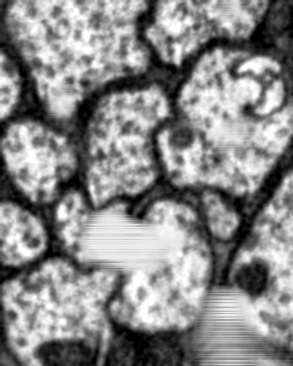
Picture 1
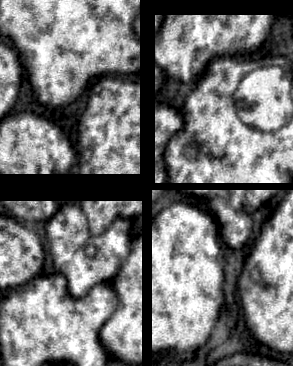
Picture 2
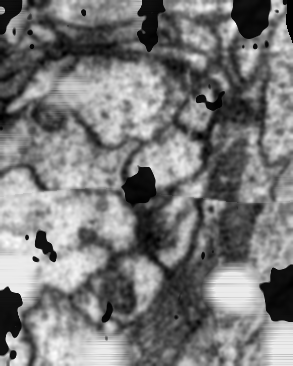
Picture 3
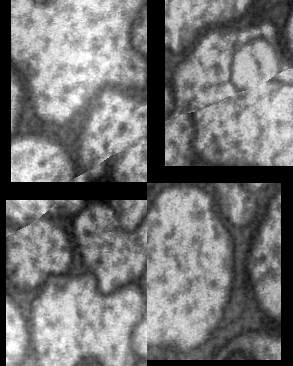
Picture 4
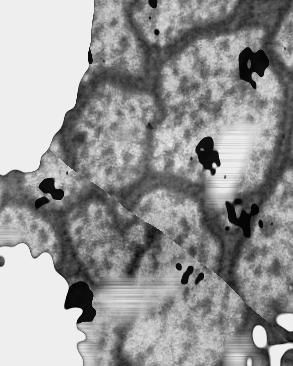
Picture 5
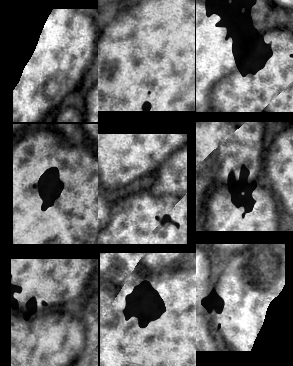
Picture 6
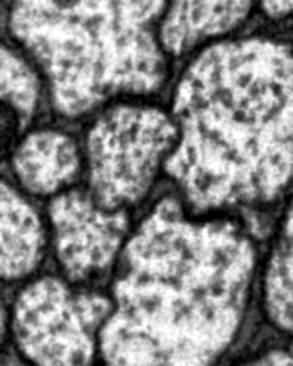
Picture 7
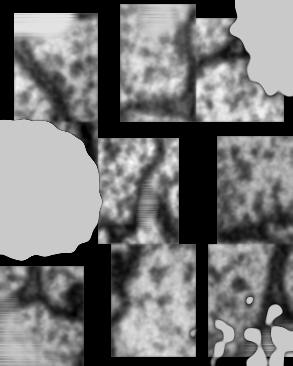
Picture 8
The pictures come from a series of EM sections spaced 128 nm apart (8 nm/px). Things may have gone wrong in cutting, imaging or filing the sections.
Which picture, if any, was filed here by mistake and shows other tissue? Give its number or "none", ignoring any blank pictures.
3

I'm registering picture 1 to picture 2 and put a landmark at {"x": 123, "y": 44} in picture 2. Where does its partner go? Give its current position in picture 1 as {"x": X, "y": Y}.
{"x": 130, "y": 53}

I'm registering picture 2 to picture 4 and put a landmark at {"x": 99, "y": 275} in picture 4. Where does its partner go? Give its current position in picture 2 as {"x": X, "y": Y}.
{"x": 70, "y": 279}

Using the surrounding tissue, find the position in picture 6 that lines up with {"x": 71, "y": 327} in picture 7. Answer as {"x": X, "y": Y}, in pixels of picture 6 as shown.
{"x": 263, "y": 82}

